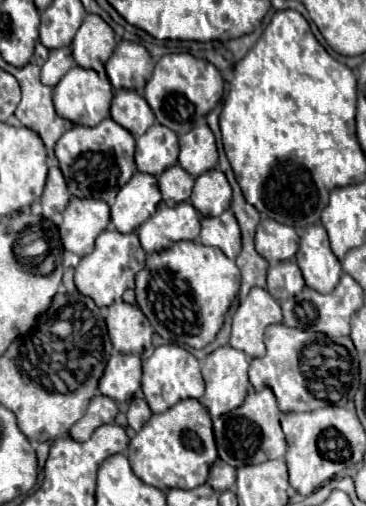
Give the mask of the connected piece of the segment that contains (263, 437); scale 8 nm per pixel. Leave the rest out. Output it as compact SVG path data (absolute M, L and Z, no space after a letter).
M263 387L261 391L251 391L239 409L233 409L231 413L215 419L213 431L219 457L233 467L281 459L285 455L285 435L279 425L279 407L275 395L267 387Z

